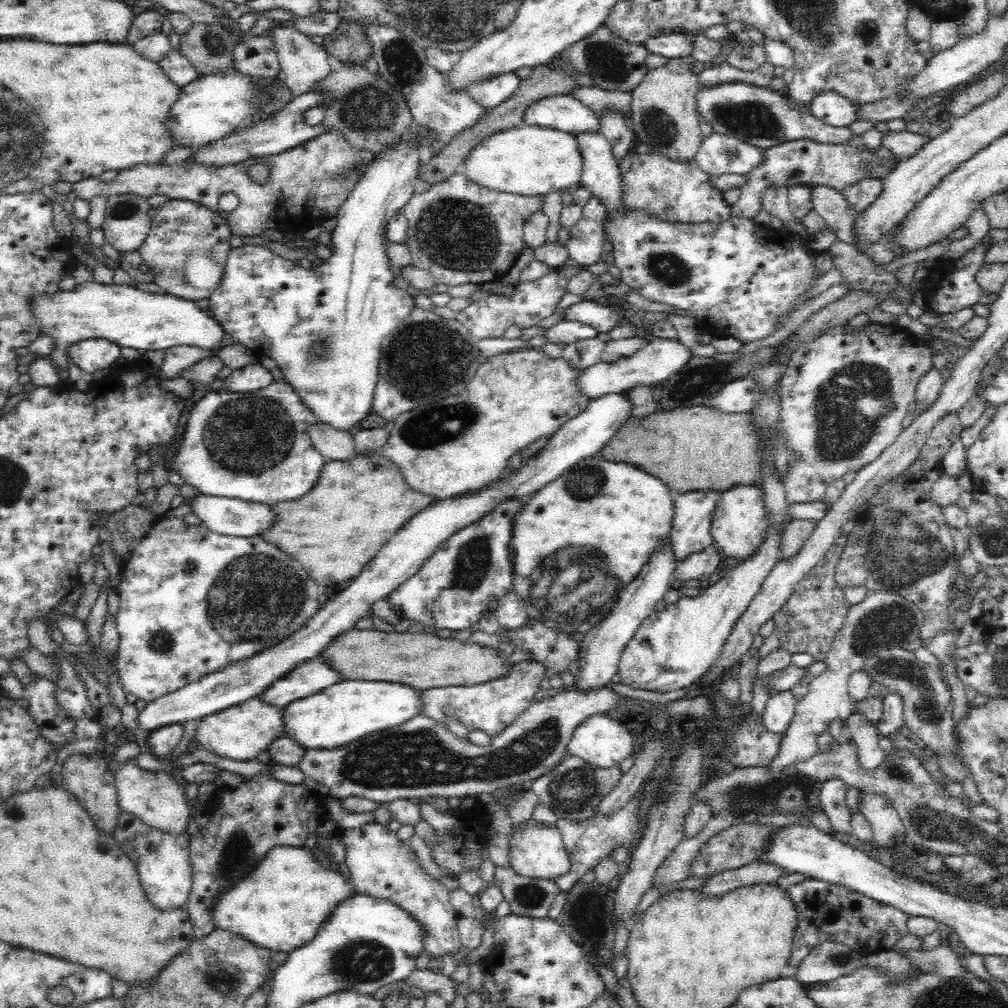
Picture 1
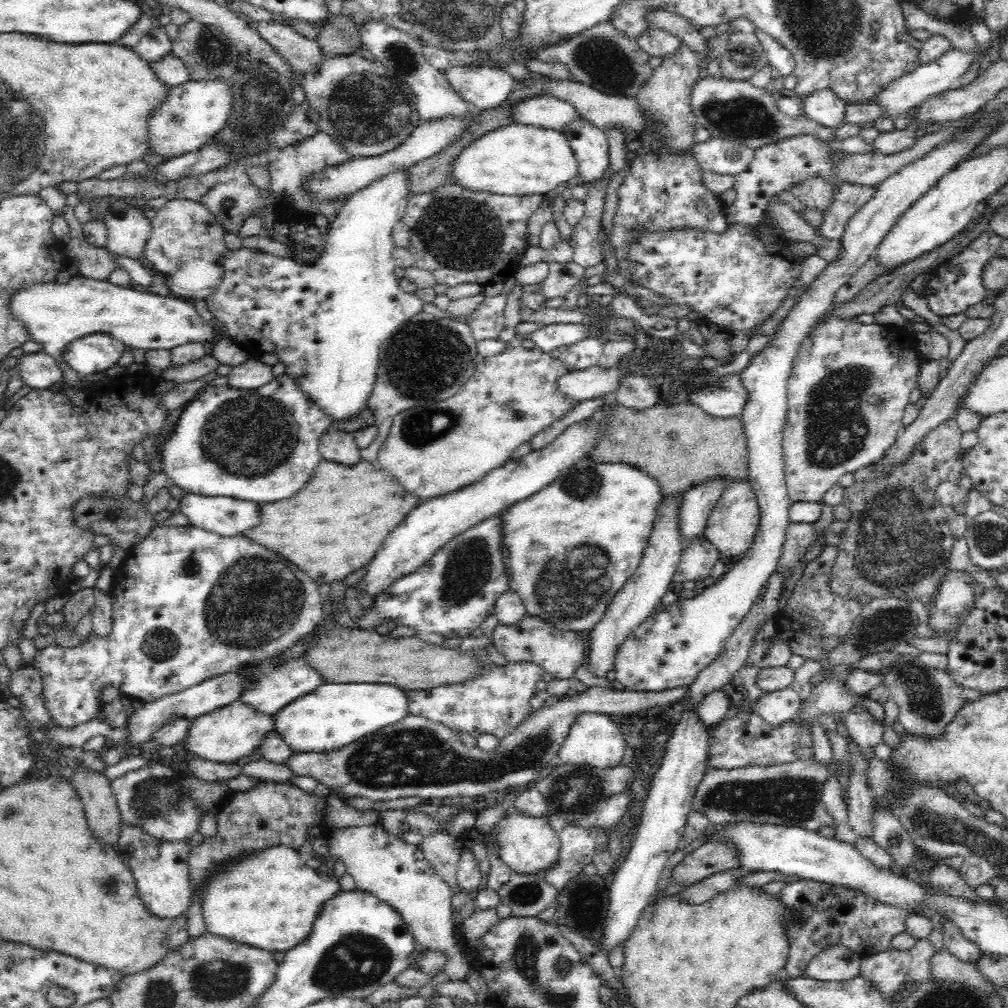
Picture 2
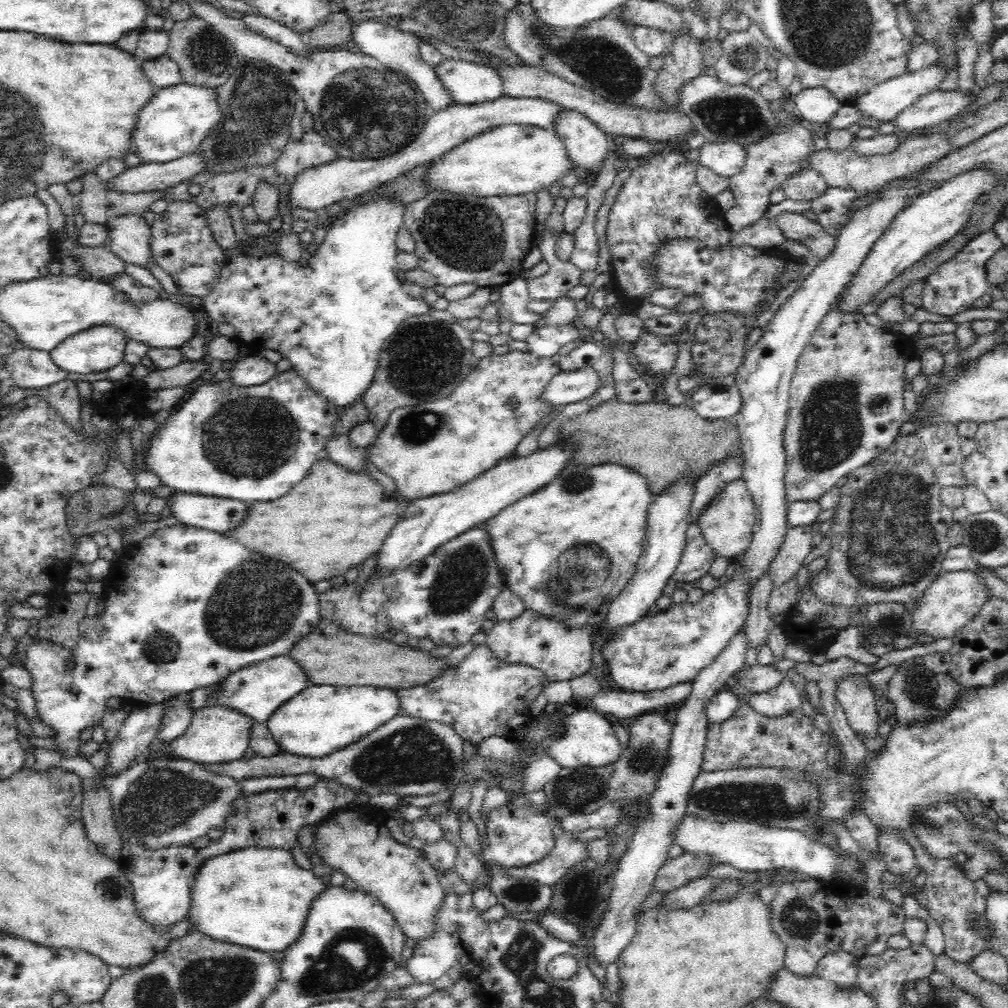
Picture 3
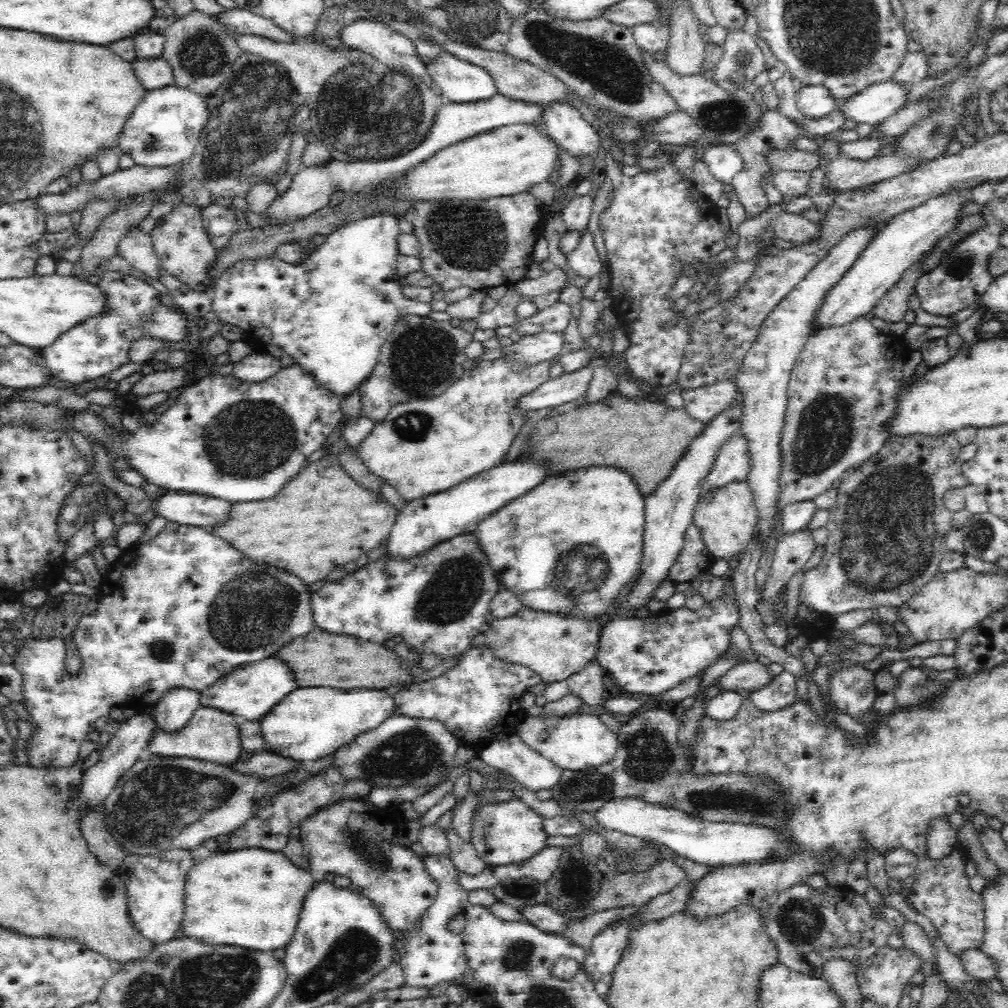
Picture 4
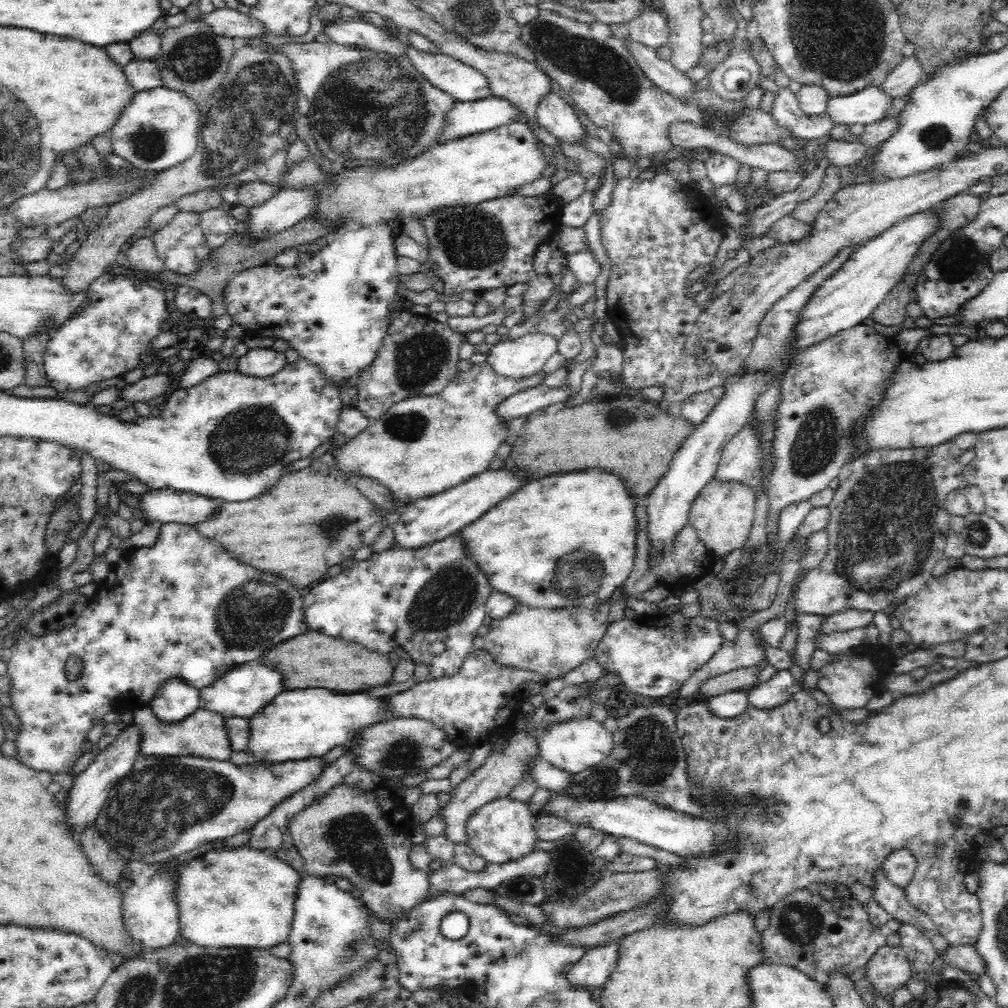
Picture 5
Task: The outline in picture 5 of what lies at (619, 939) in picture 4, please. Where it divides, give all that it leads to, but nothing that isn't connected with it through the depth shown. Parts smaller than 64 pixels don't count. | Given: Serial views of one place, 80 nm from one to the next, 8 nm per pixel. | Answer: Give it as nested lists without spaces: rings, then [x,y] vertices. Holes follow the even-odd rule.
[[[612,941],[606,946],[602,945],[585,951],[583,957],[578,962],[568,964],[563,970],[568,983],[575,984],[575,987],[587,988],[587,991],[593,992],[607,982],[612,971],[616,968],[618,958],[619,941]]]

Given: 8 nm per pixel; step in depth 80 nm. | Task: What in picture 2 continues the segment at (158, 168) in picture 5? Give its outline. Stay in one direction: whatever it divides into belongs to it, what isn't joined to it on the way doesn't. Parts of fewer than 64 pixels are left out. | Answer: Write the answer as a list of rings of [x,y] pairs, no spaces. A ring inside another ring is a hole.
[[[202,79],[201,81],[186,81],[180,86],[168,89],[164,102],[160,102],[152,110],[148,118],[147,142],[152,152],[162,157],[162,160],[197,151],[200,146],[212,141],[216,134],[226,124],[232,112],[232,92],[228,89],[230,81],[226,79]]]

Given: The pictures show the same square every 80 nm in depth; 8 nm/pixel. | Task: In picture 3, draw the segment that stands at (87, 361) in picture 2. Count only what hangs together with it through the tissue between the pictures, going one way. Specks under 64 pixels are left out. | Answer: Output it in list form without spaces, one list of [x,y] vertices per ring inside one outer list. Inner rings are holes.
[[[92,326],[91,329],[72,334],[64,338],[59,345],[50,350],[50,359],[56,367],[60,367],[67,373],[85,375],[89,373],[102,373],[119,365],[124,360],[124,349],[129,338],[121,333],[115,326]]]

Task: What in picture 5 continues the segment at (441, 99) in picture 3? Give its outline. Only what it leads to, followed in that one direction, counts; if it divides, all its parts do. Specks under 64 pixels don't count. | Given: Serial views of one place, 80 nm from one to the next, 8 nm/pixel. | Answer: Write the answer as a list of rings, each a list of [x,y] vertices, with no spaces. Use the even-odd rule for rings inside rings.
[[[340,18],[336,22],[324,21],[322,34],[339,45],[374,50],[387,56],[398,55],[401,61],[405,60],[402,42],[379,30],[368,20]]]

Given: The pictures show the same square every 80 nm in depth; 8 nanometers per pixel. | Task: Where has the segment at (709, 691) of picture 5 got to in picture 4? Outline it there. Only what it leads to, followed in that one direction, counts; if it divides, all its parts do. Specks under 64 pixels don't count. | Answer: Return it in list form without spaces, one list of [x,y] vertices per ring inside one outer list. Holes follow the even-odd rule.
[[[744,661],[726,670],[712,686],[722,691],[734,691],[737,693],[749,694],[766,686],[772,680],[766,665],[759,661]]]

